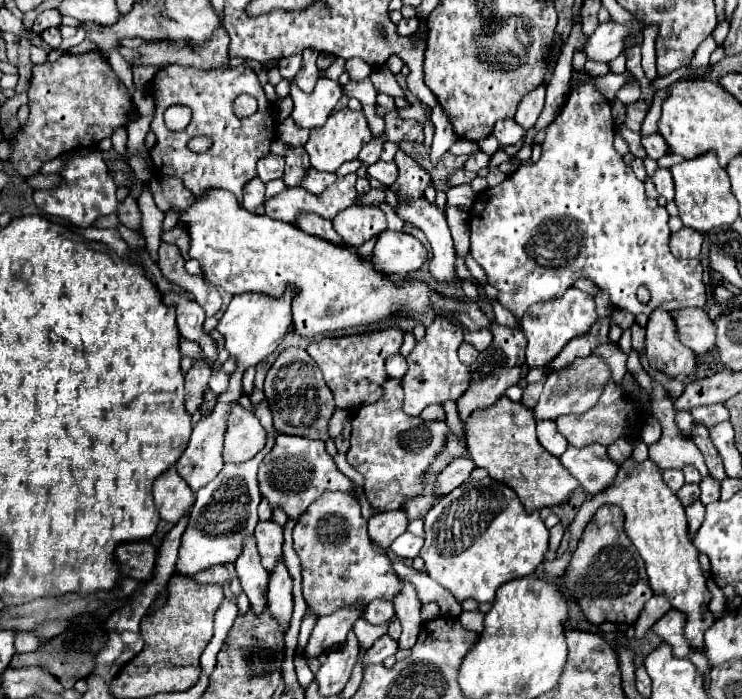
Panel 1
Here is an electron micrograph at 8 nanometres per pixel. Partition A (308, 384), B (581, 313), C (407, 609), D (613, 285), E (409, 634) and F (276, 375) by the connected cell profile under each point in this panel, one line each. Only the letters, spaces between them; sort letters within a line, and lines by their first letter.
A F
B
C E
D

